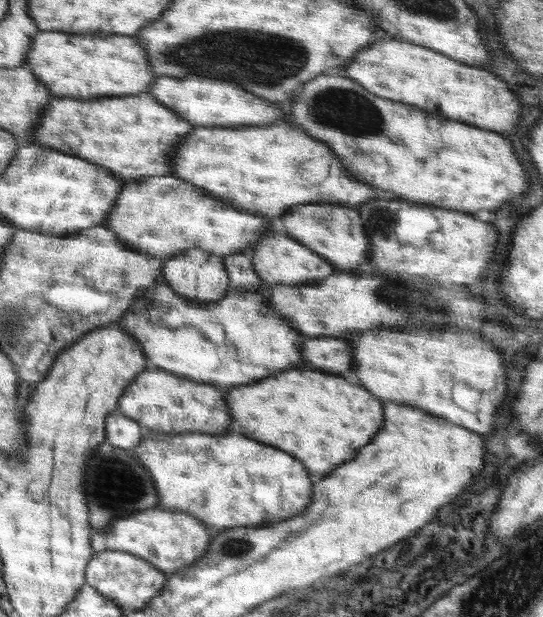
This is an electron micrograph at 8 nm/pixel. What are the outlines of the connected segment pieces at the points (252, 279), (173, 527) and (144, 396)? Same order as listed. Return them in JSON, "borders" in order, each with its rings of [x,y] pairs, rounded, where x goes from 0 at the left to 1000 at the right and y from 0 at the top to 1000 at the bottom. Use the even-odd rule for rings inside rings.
{"borders":[[[[464,404],[446,412],[413,415],[411,426],[420,442],[424,468],[436,473],[471,472],[484,454],[468,439],[464,429]]],[[[269,827],[243,836],[221,836],[192,859],[192,865],[177,865],[169,875],[169,888],[177,896],[192,891],[212,891],[243,896],[271,908],[298,929],[309,932],[357,914],[372,904],[387,885],[396,861],[365,840],[339,830],[309,830],[309,827]]],[[[273,596],[232,629],[219,648],[221,669],[249,681],[260,692],[298,700],[383,700],[409,703],[427,684],[416,655],[416,635],[387,622],[354,619],[320,605]]]]}

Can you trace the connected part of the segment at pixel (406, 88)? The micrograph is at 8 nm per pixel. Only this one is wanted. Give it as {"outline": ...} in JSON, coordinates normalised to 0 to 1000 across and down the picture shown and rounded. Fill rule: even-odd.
{"outline":[[[711,65],[670,78],[637,110],[637,123],[692,156],[755,169],[827,194],[862,199],[910,214],[947,214],[961,191],[954,156],[936,136],[895,110],[869,110],[853,99],[832,97],[794,78]]]}

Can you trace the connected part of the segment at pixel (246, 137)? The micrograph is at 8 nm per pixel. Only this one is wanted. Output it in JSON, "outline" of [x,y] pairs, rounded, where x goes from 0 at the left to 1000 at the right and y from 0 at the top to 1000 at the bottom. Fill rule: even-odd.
{"outline":[[[503,199],[488,204],[460,203],[435,206],[361,206],[343,224],[331,227],[319,254],[317,284],[343,292],[383,310],[390,319],[405,321],[427,335],[479,347],[512,358],[534,337],[552,331],[615,329],[659,339],[678,324],[696,318],[709,321],[692,303],[656,290],[619,256],[600,232],[567,219],[556,207],[536,201]]]}

